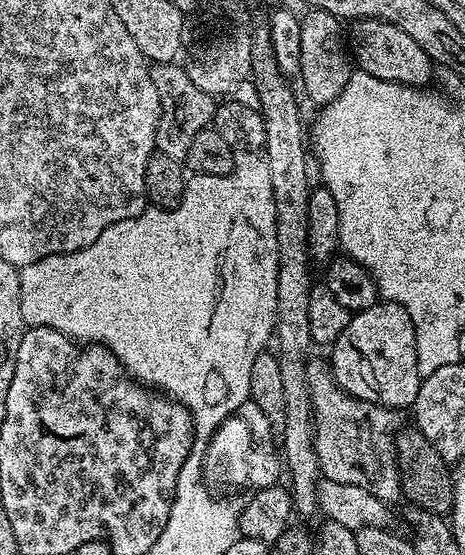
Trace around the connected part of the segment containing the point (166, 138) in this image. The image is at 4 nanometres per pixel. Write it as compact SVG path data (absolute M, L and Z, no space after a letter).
M172 62L160 63L150 68L152 85L156 85L156 93L160 95L162 106L162 120L158 122L154 146L159 155L185 161L188 157L188 148L192 146L196 133L200 133L214 122L216 99L192 81L185 66L178 66L177 62Z

